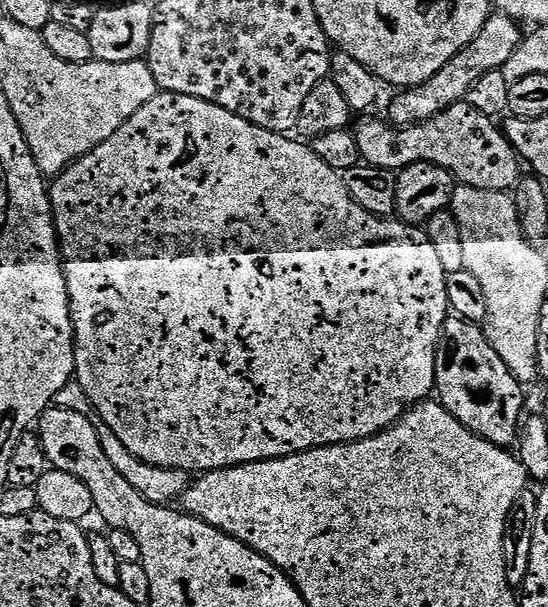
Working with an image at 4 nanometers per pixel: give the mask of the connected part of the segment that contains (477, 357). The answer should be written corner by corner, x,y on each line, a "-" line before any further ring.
451,314
443,324
443,335
435,354
435,388
438,399
472,432
502,446
516,443
524,419
524,385
487,341
486,331
478,323

